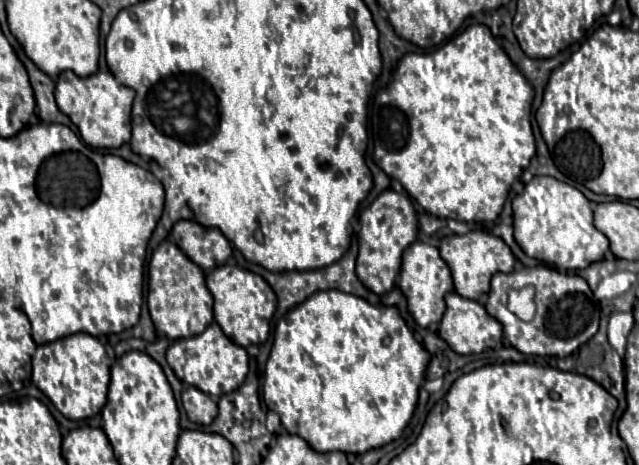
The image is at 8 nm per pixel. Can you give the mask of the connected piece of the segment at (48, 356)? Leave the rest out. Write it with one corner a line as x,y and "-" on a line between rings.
71,334
67,338
37,346
31,364
31,382
53,402
53,406
65,418
85,420
99,414
105,406
111,360
95,336

